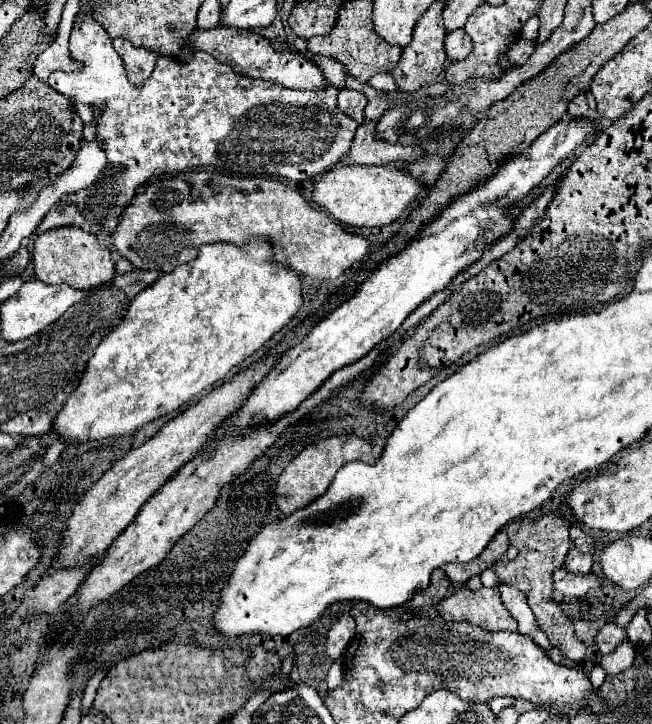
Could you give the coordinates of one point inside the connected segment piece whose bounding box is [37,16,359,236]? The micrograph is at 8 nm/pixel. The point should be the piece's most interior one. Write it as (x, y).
(185, 116)

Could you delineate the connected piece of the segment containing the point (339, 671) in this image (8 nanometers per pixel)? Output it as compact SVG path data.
M333 664L326 676L326 683L329 690L334 690L343 683L344 670L341 664Z

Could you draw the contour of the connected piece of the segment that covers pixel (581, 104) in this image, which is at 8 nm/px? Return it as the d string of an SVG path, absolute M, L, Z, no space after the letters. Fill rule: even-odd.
M581 92L577 94L573 100L571 100L571 106L569 106L569 114L571 116L587 116L587 94Z

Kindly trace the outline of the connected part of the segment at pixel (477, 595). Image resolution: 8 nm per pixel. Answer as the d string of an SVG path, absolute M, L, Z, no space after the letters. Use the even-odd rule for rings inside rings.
M455 586L453 594L437 604L437 612L445 620L465 620L483 630L517 630L517 622L503 606L497 588L479 588L471 592L467 586Z

